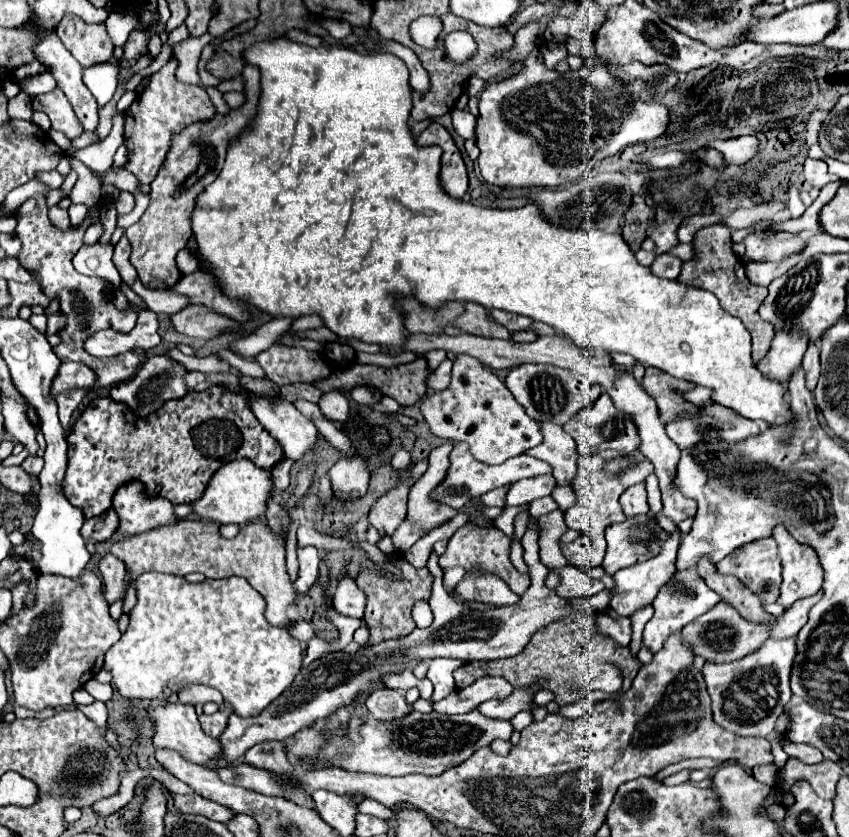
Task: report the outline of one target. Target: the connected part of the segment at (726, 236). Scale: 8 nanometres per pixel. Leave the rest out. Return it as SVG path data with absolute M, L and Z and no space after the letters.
M714 224L714 226L708 226L708 228L702 228L698 234L696 234L696 240L694 240L694 246L696 246L696 258L686 262L684 268L682 268L682 274L680 274L680 282L684 284L694 284L694 286L706 286L708 292L712 292L714 296L718 296L718 302L720 306L740 318L744 322L744 326L750 330L752 334L752 358L754 362L760 362L768 348L770 348L770 342L772 342L772 332L774 332L774 326L766 320L760 318L758 314L758 308L764 300L764 296L768 294L766 288L762 286L756 286L752 284L748 278L746 278L746 272L744 272L744 264L742 260L732 252L732 240L730 240L730 230L724 226L724 224Z

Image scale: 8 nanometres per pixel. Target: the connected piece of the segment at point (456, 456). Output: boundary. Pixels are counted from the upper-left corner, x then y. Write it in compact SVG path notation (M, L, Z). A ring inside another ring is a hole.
M456 442L454 450L450 454L448 476L446 476L444 484L436 492L432 492L432 498L434 500L444 500L444 504L460 510L462 506L466 506L470 502L470 498L478 498L478 496L494 490L494 488L500 488L500 486L506 486L506 484L514 484L516 480L532 478L532 476L540 476L540 474L552 474L552 468L548 468L548 464L544 464L542 460L536 460L536 458L530 458L530 456L522 454L522 456L508 458L506 462L502 462L498 466L488 466L488 464L478 462L470 454L466 442Z

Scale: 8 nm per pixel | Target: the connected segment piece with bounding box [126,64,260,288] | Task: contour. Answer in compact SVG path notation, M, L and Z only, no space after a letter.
M246 64L242 74L246 80L246 104L232 110L224 118L216 114L216 118L208 120L208 124L192 124L192 128L186 128L180 132L180 136L176 136L176 140L172 140L168 160L152 182L152 200L148 210L140 222L126 230L126 236L132 244L130 262L138 270L138 276L146 288L172 288L182 278L174 258L188 244L190 218L196 208L196 198L220 174L228 144L240 136L240 132L244 132L244 128L248 128L256 116L256 106L260 100L260 70L254 64Z

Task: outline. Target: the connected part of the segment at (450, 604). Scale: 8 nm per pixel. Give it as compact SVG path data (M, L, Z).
M534 532L524 534L522 538L524 546L524 560L528 562L532 586L520 596L520 600L512 606L504 608L484 608L484 610L472 610L466 602L456 602L444 592L442 584L442 570L438 566L438 556L432 550L428 560L428 570L434 574L434 594L430 604L434 608L434 622L428 628L412 630L406 638L400 640L386 640L376 646L358 648L358 652L328 652L322 658L310 662L304 666L298 676L294 678L292 686L284 690L264 712L258 716L242 718L238 714L230 714L226 730L218 736L220 742L220 756L210 760L206 768L218 770L222 766L228 766L244 756L244 752L260 742L272 742L280 740L284 742L288 736L296 734L304 726L312 726L320 718L328 718L332 712L336 712L340 706L350 704L358 694L370 690L380 682L380 672L392 672L392 668L406 668L406 664L414 664L422 658L460 658L466 662L474 660L496 660L496 658L510 658L520 654L526 644L530 642L532 634L554 620L562 620L572 612L570 600L556 594L556 590L548 588L544 584L546 580L546 568L540 562L540 548L538 548L538 536Z

